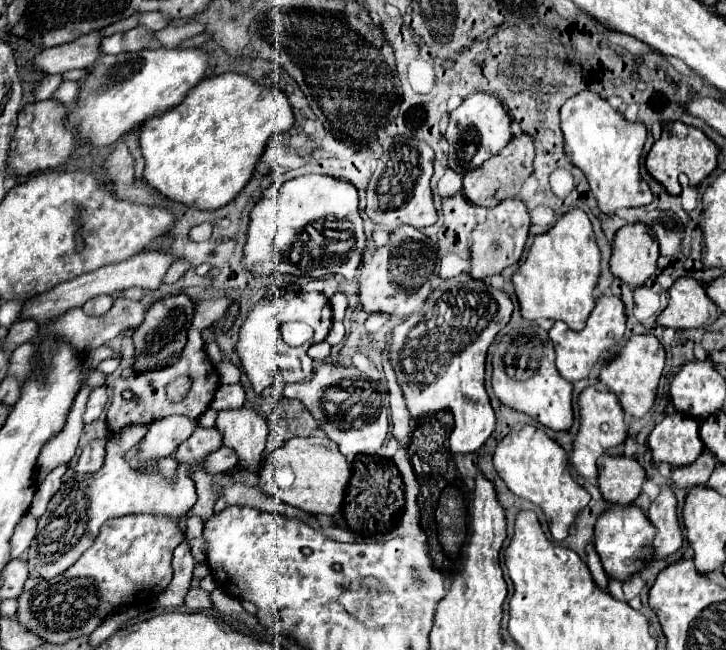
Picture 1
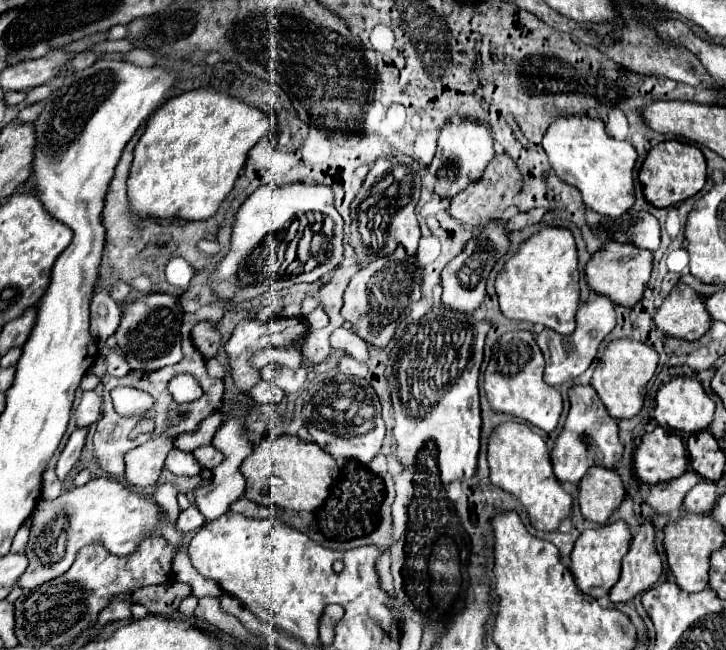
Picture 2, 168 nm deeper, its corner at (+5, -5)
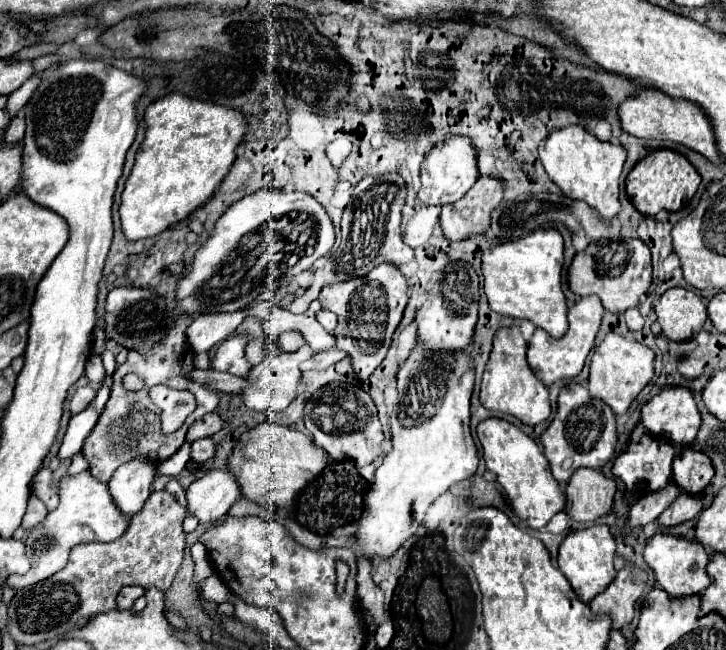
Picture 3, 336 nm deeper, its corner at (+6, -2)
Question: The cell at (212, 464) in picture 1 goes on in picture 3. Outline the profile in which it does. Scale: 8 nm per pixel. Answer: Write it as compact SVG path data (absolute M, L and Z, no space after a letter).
M199 438L191 444L191 460L193 462L207 462L215 454L213 438Z

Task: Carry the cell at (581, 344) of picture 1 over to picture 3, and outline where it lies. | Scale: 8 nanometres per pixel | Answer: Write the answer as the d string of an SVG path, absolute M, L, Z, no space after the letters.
M597 296L581 298L575 306L569 308L569 330L563 338L555 340L555 338L547 336L547 332L535 330L535 334L529 342L529 348L527 348L527 362L529 362L531 370L535 372L535 376L545 386L551 386L553 382L563 380L563 378L575 378L581 372L585 358L587 358L589 350L593 348L595 334L599 330L603 312L605 312L605 308L603 308L603 304L599 304Z

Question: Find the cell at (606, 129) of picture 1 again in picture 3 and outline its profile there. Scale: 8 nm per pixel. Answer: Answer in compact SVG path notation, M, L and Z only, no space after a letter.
M565 126L557 128L551 132L551 136L547 136L547 140L543 140L539 146L539 158L547 176L565 196L587 202L599 214L599 218L607 222L619 212L619 176L627 158L623 146L599 142L583 126Z

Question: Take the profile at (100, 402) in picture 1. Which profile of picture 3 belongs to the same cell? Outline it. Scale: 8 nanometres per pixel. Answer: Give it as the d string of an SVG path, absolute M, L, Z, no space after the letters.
M83 386L83 388L79 388L79 390L73 394L71 402L69 402L69 410L71 410L71 414L77 414L77 412L81 412L83 408L87 408L87 404L89 404L93 398L95 398L95 390L93 390L91 386Z

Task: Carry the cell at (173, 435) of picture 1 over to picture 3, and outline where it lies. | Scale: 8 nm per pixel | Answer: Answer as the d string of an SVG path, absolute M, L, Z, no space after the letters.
M135 458L119 466L119 470L109 480L109 494L115 506L125 516L135 516L151 494L151 482L155 478L155 466L147 460Z

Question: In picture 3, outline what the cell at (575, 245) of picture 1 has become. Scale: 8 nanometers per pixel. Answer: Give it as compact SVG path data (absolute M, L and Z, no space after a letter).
M535 230L515 242L483 250L481 272L489 308L503 316L531 320L553 338L567 332L567 302L561 290L563 238L557 230Z

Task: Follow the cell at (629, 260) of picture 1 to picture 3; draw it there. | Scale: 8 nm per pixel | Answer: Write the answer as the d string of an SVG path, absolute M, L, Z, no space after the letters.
M625 238L611 242L607 246L589 244L583 252L577 252L569 270L567 270L569 290L577 296L599 296L605 310L621 314L627 308L639 304L639 298L651 286L651 256L649 248L635 238Z

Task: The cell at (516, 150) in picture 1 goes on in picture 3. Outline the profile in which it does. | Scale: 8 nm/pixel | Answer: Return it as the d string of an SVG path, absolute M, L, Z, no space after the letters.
M479 178L455 204L441 208L439 224L447 240L465 240L489 228L489 216L503 200L503 184L495 178Z

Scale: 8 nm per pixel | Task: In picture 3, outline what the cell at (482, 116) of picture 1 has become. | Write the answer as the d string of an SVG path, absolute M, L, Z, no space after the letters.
M451 136L443 148L433 148L421 164L421 190L417 200L427 206L445 206L457 202L477 180L477 152L465 136Z

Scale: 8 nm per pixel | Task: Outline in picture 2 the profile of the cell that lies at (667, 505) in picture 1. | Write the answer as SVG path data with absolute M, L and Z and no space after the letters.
M646 519L640 525L640 531L634 535L632 543L630 543L630 551L626 553L626 557L622 559L622 575L620 581L612 587L610 591L610 601L612 603L620 603L620 601L632 601L634 595L650 589L662 575L662 561L664 561L664 553L660 553L656 549L656 531L654 531L654 523L652 519Z

